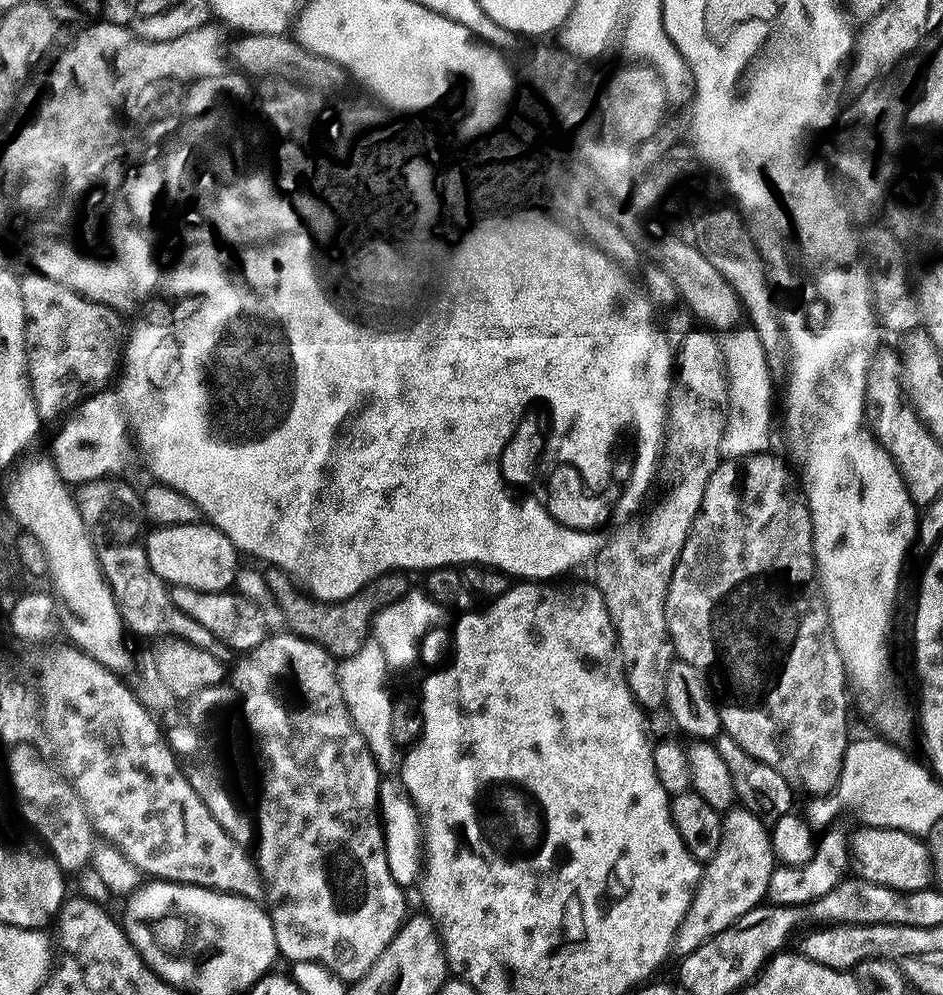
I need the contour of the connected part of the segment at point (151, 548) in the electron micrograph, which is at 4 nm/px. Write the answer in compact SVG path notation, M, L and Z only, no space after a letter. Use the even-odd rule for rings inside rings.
M201 522L190 526L156 528L153 533L153 536L151 533L147 537L150 564L154 566L154 572L173 589L189 588L199 592L226 592L237 587L242 571L242 565L240 565L242 553L236 549L234 542L230 542L230 538L226 538L226 534L222 534L211 524Z

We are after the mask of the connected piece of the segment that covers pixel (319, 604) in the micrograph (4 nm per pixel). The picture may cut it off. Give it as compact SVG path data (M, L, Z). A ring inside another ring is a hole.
M269 567L266 575L270 594L276 599L276 605L280 607L287 627L292 627L289 629L302 639L322 646L340 662L354 658L354 654L358 654L358 650L362 650L362 646L368 644L379 612L406 598L408 592L414 588L414 584L408 581L411 579L407 575L393 574L378 578L353 600L327 604L325 600L317 600L311 592L301 587L289 572L284 572L281 568Z

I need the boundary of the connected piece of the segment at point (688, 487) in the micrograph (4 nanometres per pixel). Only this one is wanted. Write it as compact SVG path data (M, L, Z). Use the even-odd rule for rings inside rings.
M689 331L678 348L678 371L672 385L672 401L668 404L668 438L658 473L659 483L664 483L664 493L652 509L649 507L639 519L632 522L637 524L630 525L609 548L607 545L601 551L594 564L594 583L606 598L606 606L612 615L620 639L620 652L628 669L628 685L641 708L649 713L663 709L667 702L667 678L672 664L678 659L668 625L668 595L674 570L682 558L682 550L686 550L686 542L694 530L694 522L702 510L702 502L706 502L710 478L714 478L714 470L718 470L724 460L722 438L726 438L728 411L732 409L721 341L711 331L700 331L702 332Z

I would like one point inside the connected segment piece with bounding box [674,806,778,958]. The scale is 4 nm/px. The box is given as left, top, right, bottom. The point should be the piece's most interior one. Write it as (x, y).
(735, 883)

